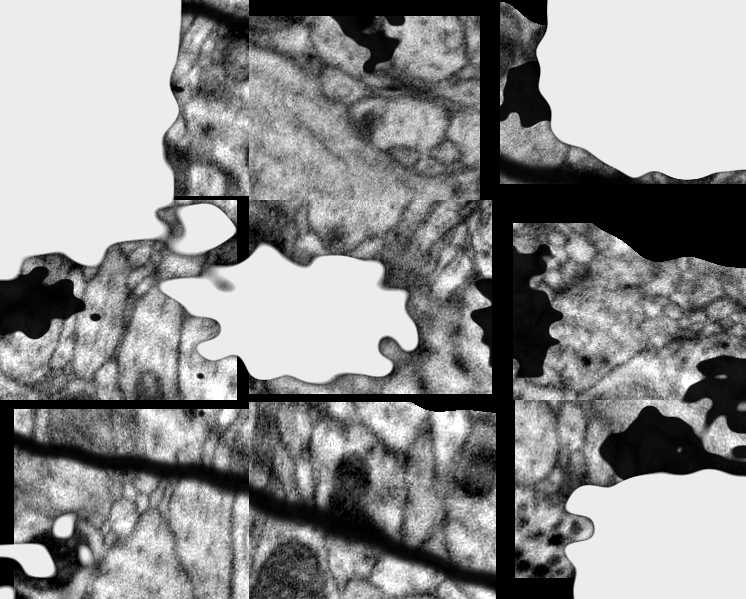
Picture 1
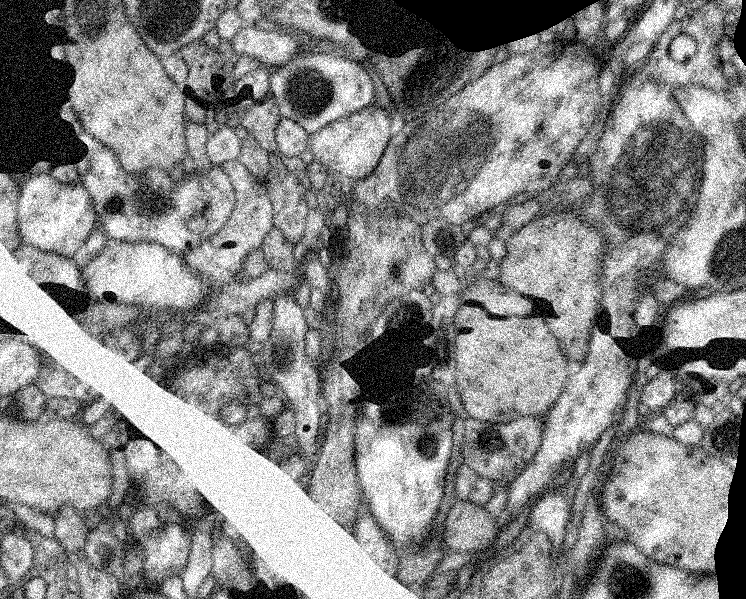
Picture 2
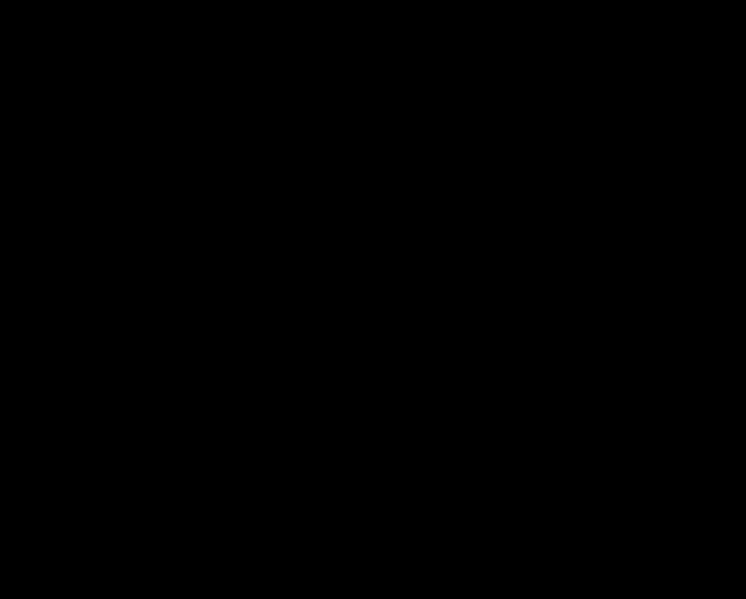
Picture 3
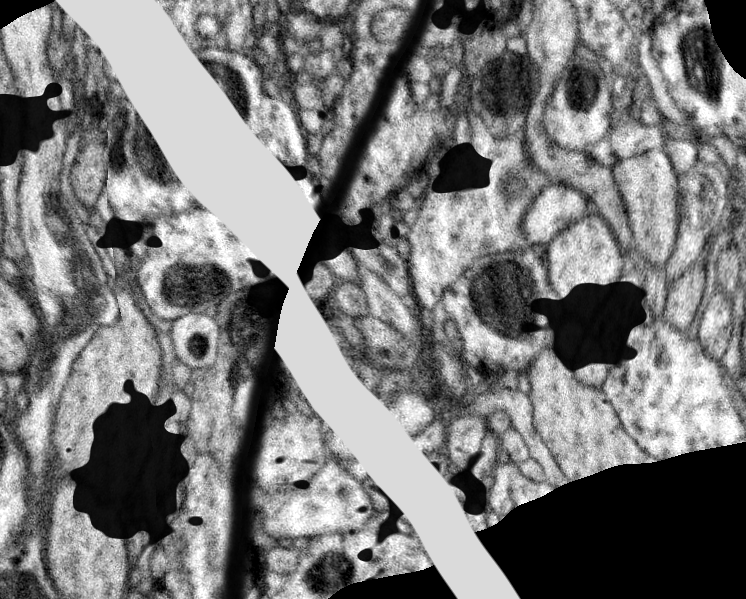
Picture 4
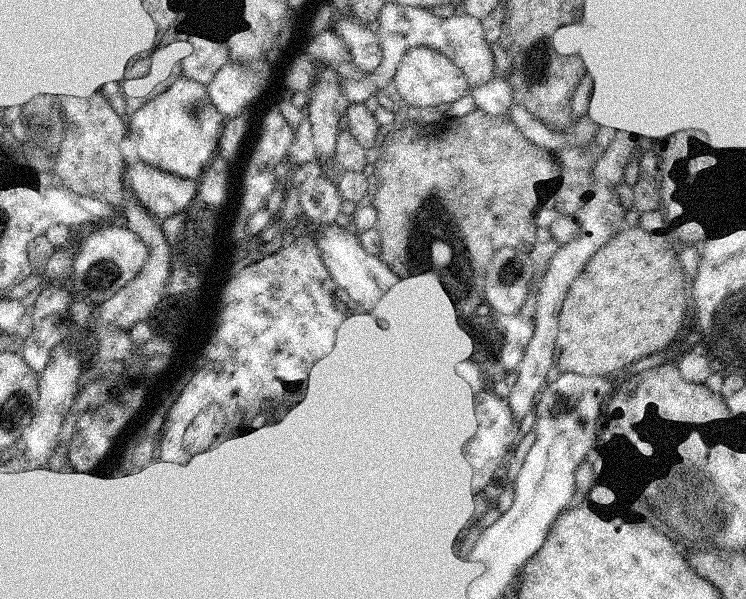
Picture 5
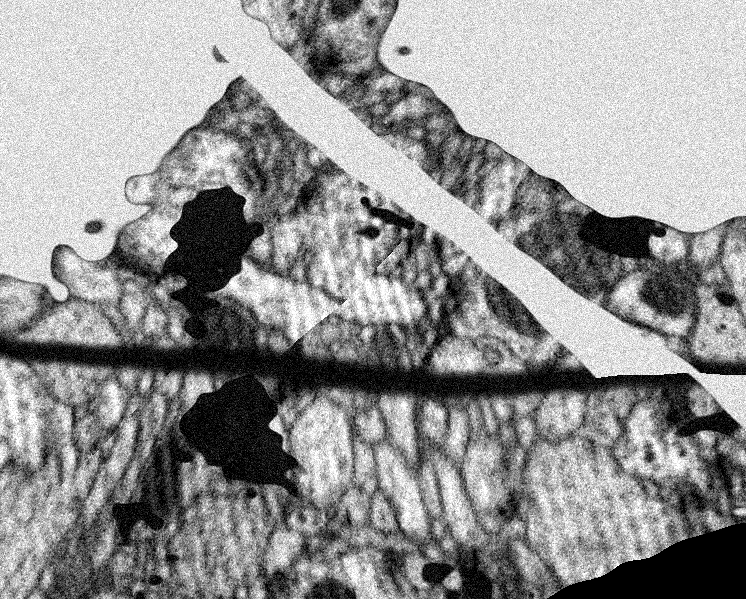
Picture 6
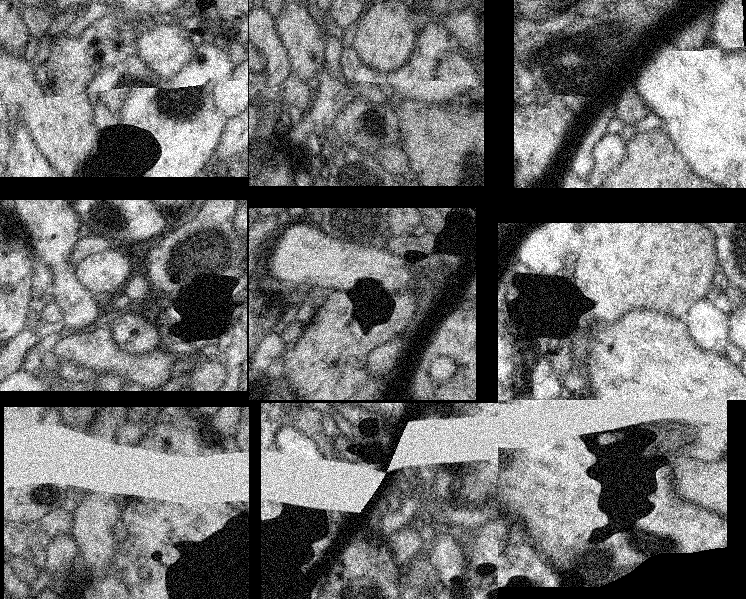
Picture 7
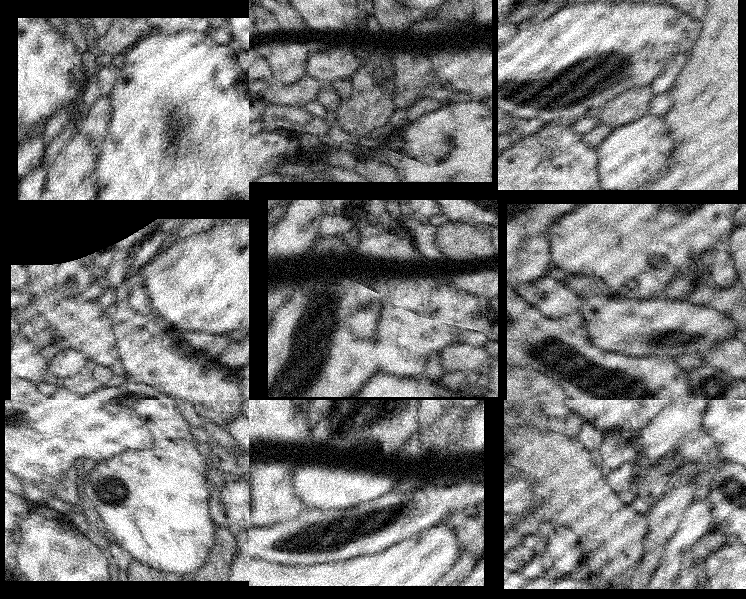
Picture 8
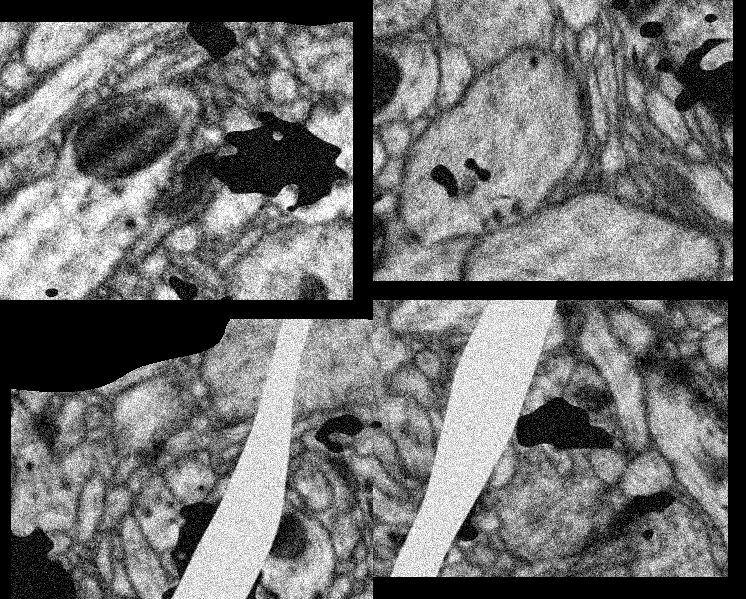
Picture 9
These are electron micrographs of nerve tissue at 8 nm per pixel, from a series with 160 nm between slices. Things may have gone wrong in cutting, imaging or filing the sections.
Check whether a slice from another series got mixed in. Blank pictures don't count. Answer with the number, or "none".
8

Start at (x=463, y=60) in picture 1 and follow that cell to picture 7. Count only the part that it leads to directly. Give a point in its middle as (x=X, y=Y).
(x=172, y=122)

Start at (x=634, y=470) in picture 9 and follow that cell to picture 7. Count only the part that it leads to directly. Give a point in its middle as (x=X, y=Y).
(x=92, y=349)

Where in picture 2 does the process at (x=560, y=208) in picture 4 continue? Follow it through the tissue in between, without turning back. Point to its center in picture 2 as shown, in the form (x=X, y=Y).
(x=145, y=273)

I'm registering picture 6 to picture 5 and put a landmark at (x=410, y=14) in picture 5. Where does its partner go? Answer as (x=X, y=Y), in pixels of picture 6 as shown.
(x=352, y=510)

